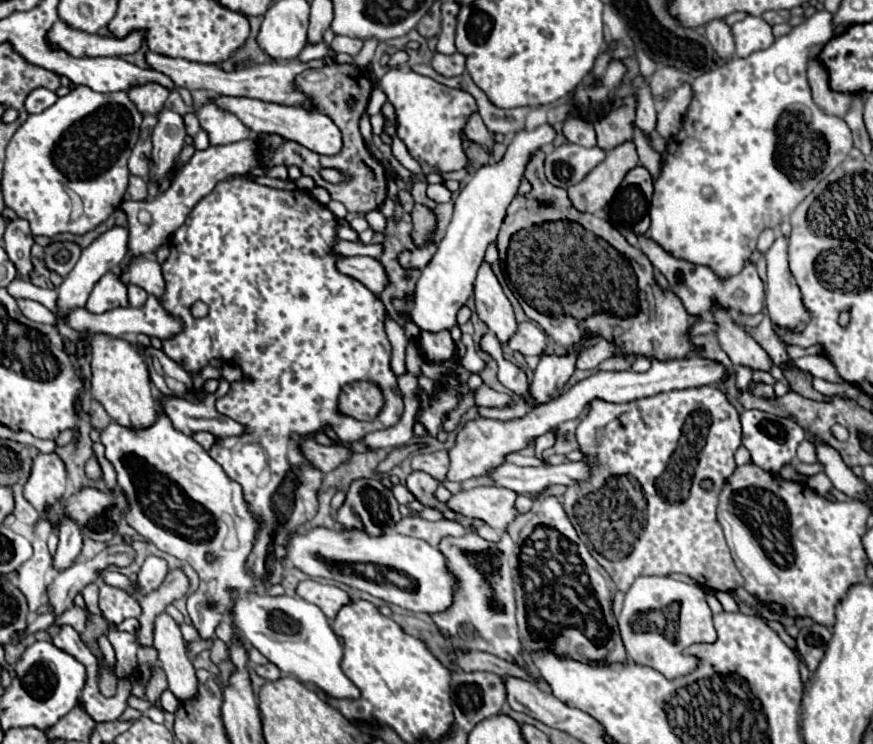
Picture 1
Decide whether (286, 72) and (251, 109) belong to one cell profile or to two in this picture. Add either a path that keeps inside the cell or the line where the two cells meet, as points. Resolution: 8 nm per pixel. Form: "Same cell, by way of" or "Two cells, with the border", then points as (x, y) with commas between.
Two cells, with the border (212, 94), (239, 97), (243, 96), (246, 98), (264, 100), (264, 102), (275, 102), (276, 104), (285, 104), (286, 106), (313, 109)

